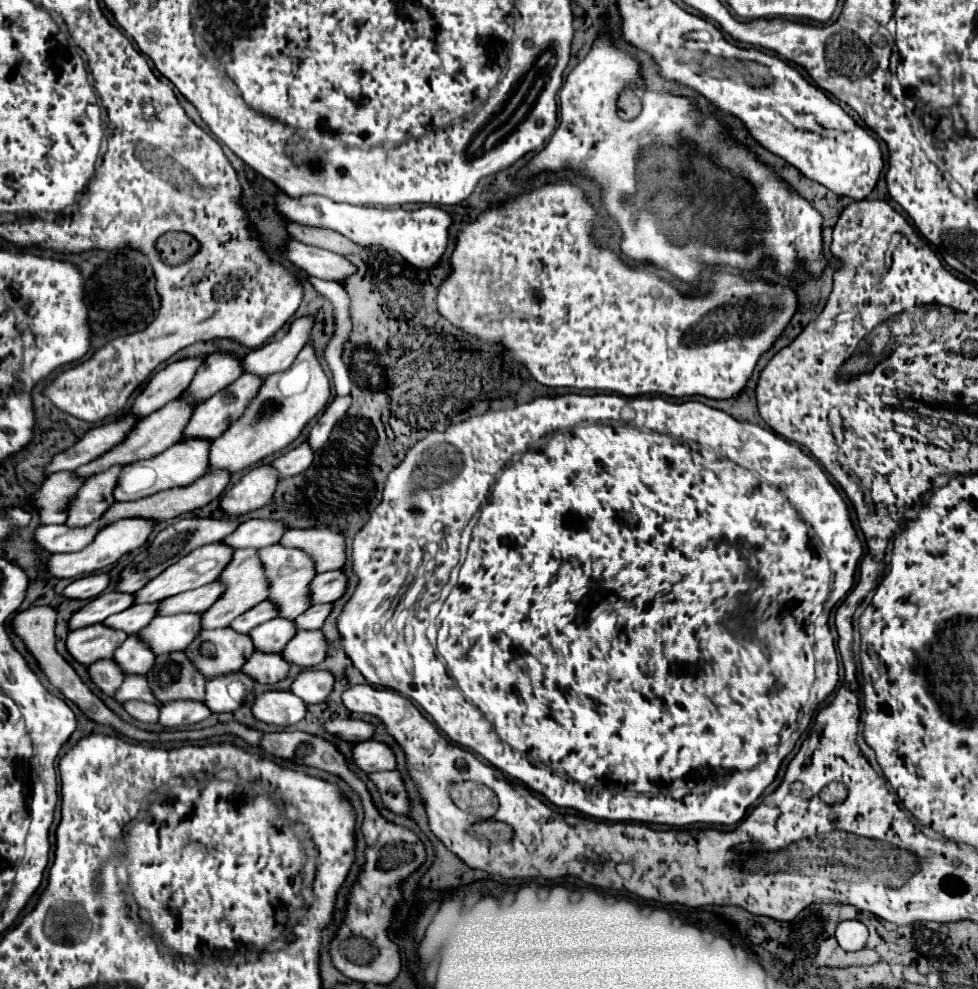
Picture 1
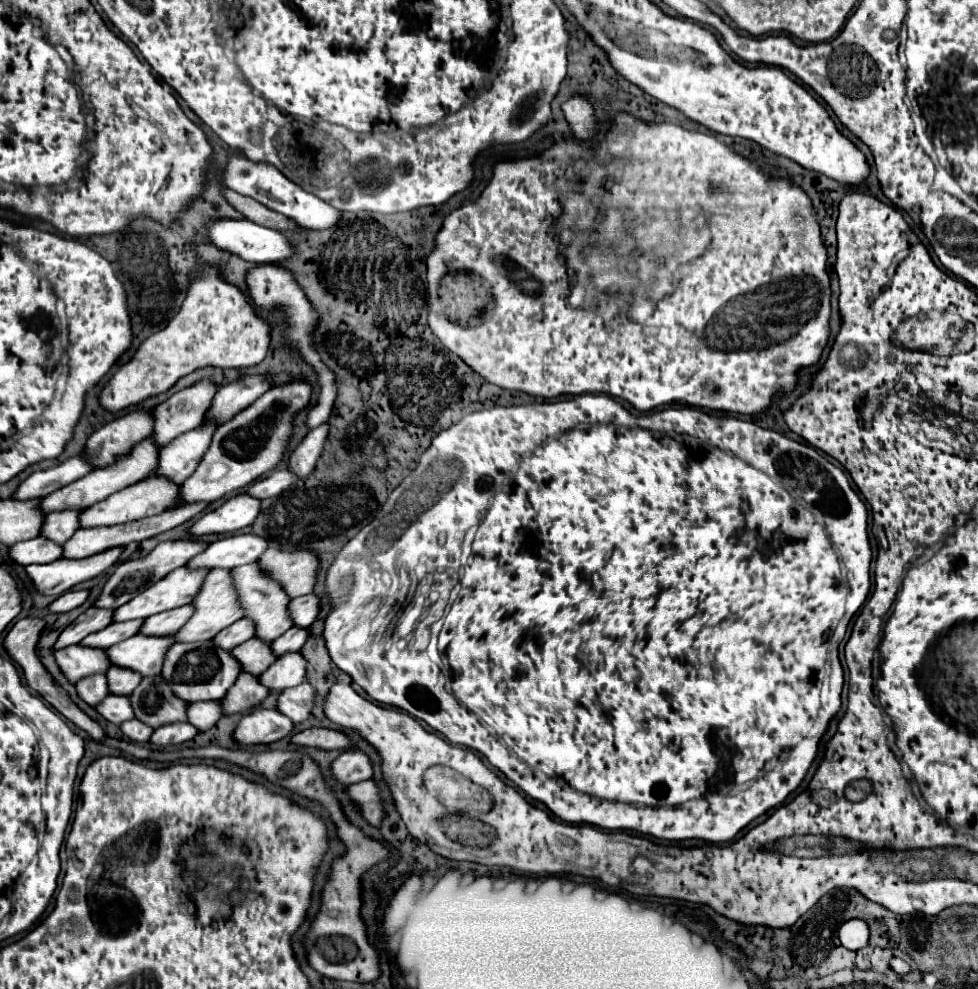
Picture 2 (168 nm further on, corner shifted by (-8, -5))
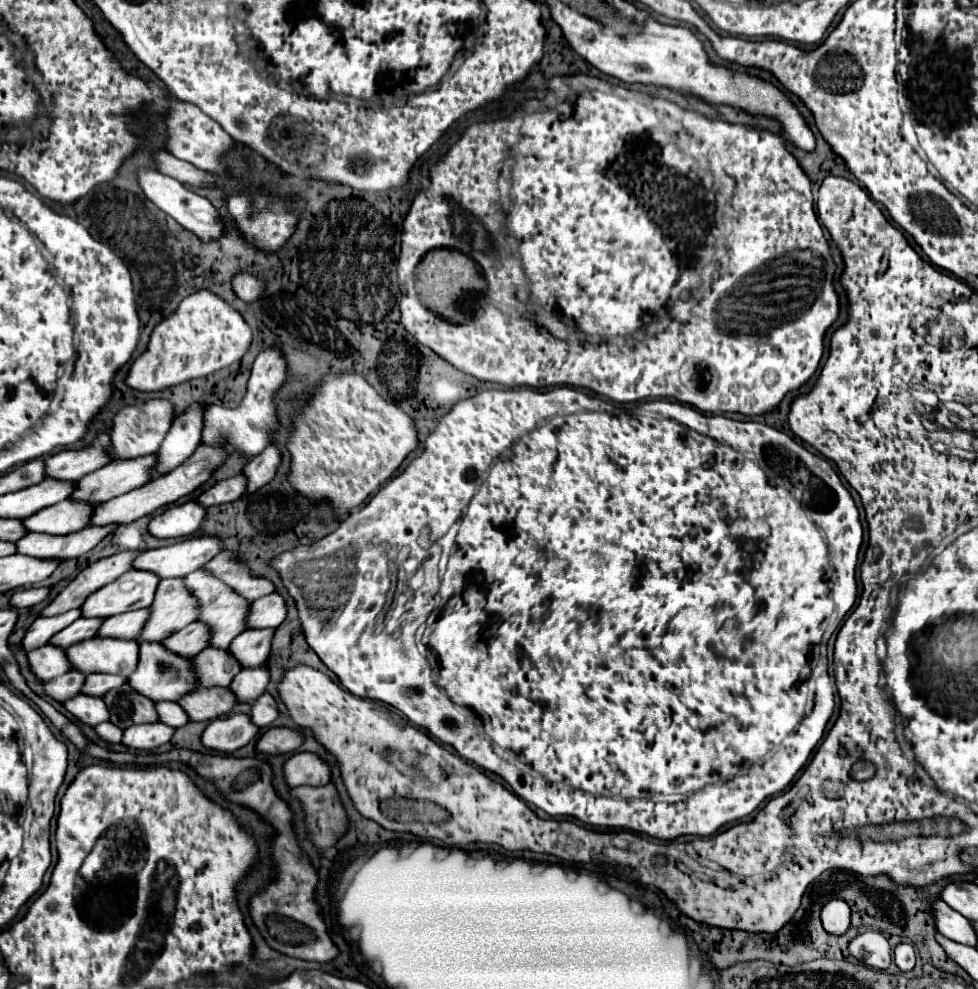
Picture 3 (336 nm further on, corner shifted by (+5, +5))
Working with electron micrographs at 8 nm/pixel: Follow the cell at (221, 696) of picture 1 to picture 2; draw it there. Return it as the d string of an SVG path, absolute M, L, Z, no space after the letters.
M196 702L188 706L188 722L198 728L198 732L204 732L212 728L222 718L222 708L218 702Z

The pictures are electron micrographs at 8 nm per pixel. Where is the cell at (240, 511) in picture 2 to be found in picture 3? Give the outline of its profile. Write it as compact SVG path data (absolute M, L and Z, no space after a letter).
M187 500L181 506L171 506L149 522L149 532L157 538L179 538L195 534L207 516L207 508L197 500Z

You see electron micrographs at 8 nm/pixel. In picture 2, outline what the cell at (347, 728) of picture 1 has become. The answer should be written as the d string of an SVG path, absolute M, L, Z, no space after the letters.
M308 728L292 736L292 744L298 746L310 746L310 748L322 748L322 750L338 750L348 748L350 740L346 734L328 730L328 728Z

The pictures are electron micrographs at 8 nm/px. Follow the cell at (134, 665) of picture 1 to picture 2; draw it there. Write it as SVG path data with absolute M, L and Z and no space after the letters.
M112 666L106 672L106 678L108 678L110 694L116 694L116 696L130 696L142 680L136 672L130 672L130 670L118 668L118 666Z

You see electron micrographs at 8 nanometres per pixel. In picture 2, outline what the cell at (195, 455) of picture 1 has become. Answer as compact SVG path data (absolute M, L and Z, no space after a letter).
M148 478L148 480L140 480L112 496L108 496L106 500L92 504L90 508L86 508L84 512L80 512L78 520L80 520L80 528L96 528L96 526L116 526L116 524L126 524L132 520L140 520L146 516L154 516L164 512L170 504L174 504L176 500L176 492L178 486L170 484L168 480L158 480L158 478Z

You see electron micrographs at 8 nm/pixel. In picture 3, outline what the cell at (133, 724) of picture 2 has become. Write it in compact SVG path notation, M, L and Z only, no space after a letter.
M103 722L95 730L107 742L121 742L121 738L123 738L123 730L119 726L115 726L113 722Z

